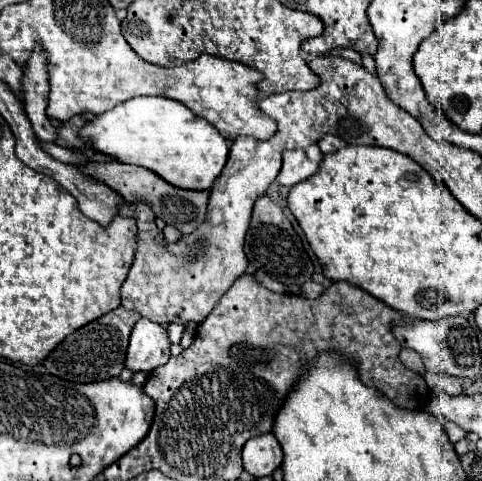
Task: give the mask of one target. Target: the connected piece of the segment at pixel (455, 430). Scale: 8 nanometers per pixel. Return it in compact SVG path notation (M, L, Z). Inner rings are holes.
M441 419L441 423L443 423L443 427L445 427L445 431L447 431L451 443L457 443L459 439L465 437L465 431L463 431L459 425L453 425L451 421L443 421L443 419Z

